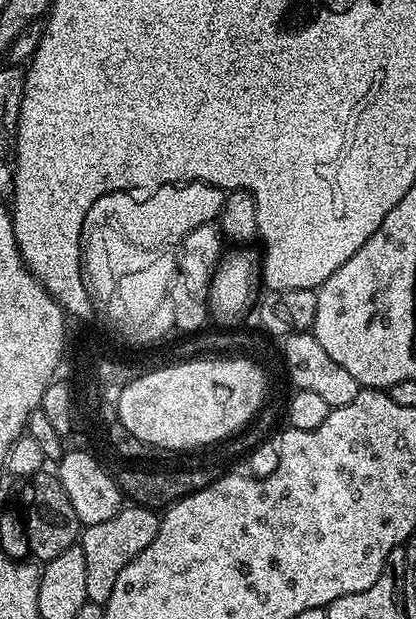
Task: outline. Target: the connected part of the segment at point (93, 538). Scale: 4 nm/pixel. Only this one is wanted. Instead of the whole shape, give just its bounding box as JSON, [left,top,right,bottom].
[80,504,159,603]

